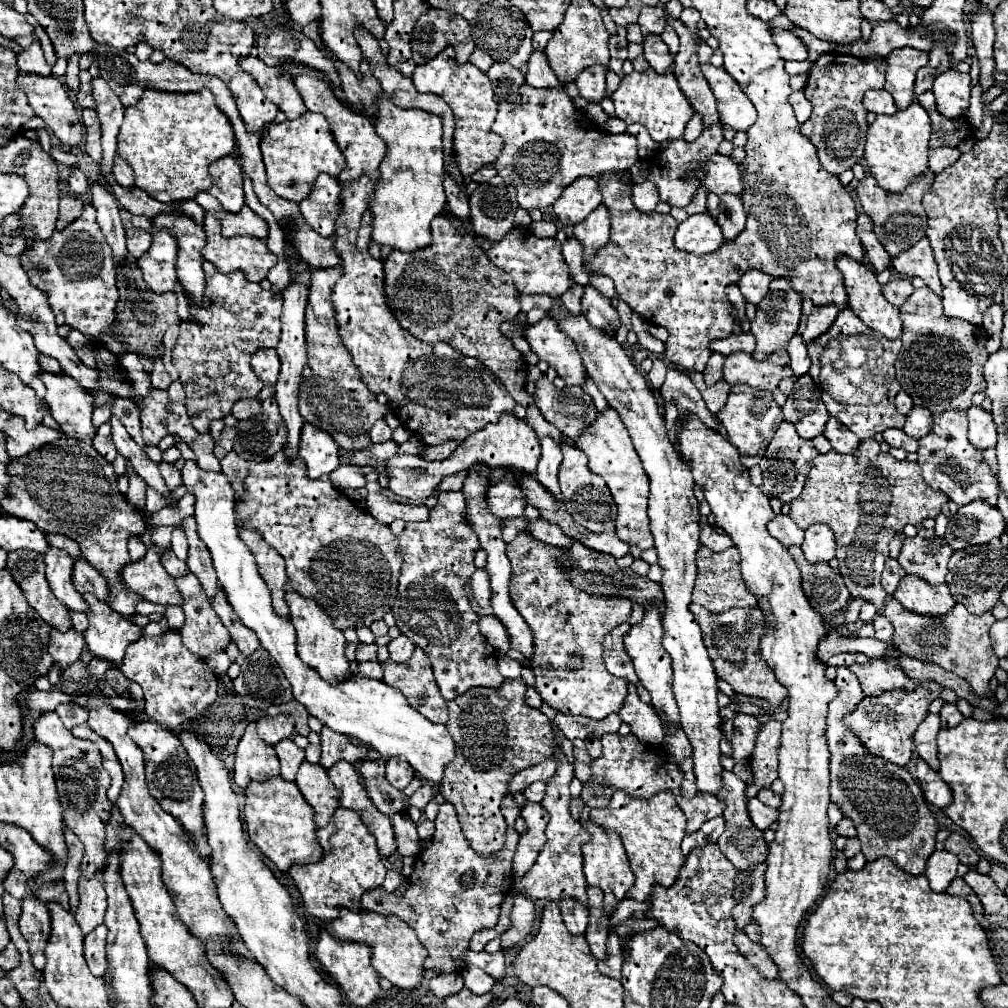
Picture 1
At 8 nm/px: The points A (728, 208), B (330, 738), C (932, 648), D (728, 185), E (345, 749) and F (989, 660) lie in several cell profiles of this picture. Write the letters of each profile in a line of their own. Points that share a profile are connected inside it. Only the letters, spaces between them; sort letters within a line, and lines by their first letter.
A
B E
C F
D

